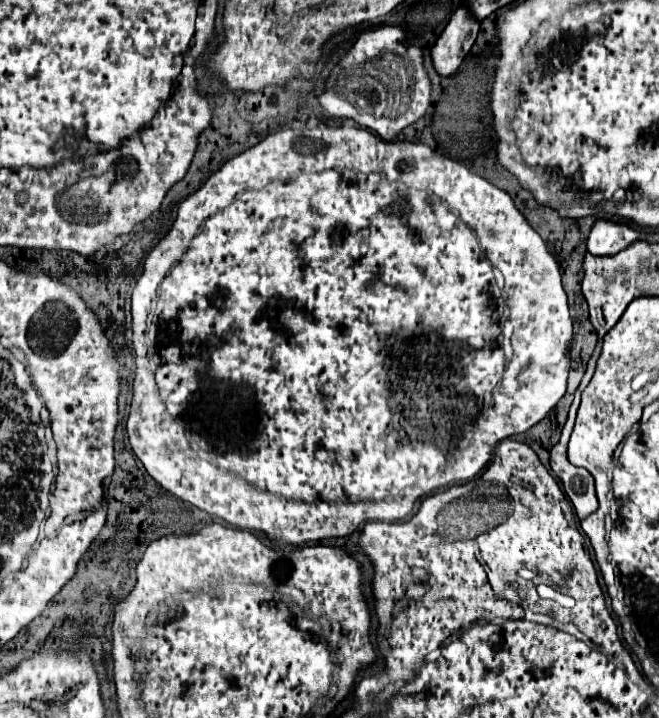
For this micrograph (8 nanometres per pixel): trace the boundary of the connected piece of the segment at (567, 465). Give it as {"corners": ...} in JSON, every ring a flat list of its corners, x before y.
{"corners":[[569,428,563,430,561,440,551,450,551,470,563,482,565,494,575,506,579,518,589,516,599,508,593,476,585,468,577,468,567,460,567,442,569,442]]}

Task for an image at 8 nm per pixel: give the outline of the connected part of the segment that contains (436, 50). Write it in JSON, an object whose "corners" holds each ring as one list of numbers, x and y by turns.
{"corners":[[461,4,455,10,443,34,431,48,433,66,441,76,451,76,457,72,457,68,461,66,463,58,467,56,477,38,479,24,481,22,469,12,467,4]]}

